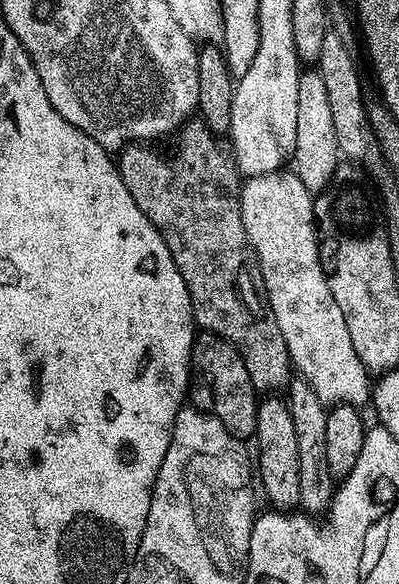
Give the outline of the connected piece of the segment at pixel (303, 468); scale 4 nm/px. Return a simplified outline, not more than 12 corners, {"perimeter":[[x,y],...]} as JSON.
{"perimeter":[[299,375],[286,400],[298,435],[299,508],[327,514],[324,405]]}

